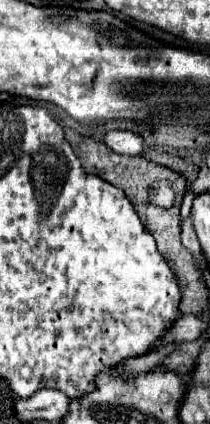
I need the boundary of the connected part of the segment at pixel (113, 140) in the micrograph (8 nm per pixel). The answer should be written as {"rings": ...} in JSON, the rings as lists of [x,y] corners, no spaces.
{"rings":[[[113,130],[105,136],[105,144],[115,152],[127,154],[127,156],[139,156],[143,152],[143,138],[135,132]]]}

